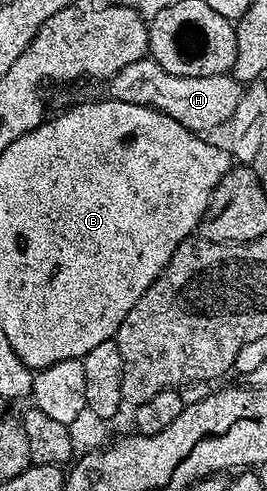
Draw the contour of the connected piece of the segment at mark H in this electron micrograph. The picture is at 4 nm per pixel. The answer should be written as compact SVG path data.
M153 58L137 60L132 62L132 66L124 66L124 70L110 77L108 87L109 99L155 108L156 111L176 118L176 122L199 134L210 134L206 132L228 123L229 120L231 123L235 119L244 89L230 74L200 78L168 74L168 70L164 70L164 66L157 64Z

